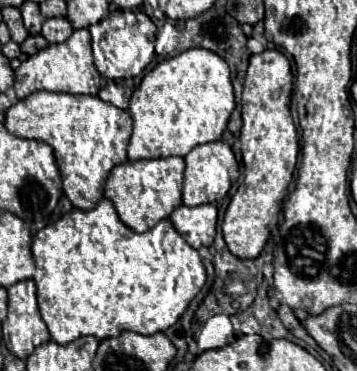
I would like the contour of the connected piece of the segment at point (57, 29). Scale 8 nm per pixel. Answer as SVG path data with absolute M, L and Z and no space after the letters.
M56 17L56 19L46 19L42 25L42 37L48 43L64 43L72 35L72 25L68 23L66 17Z

